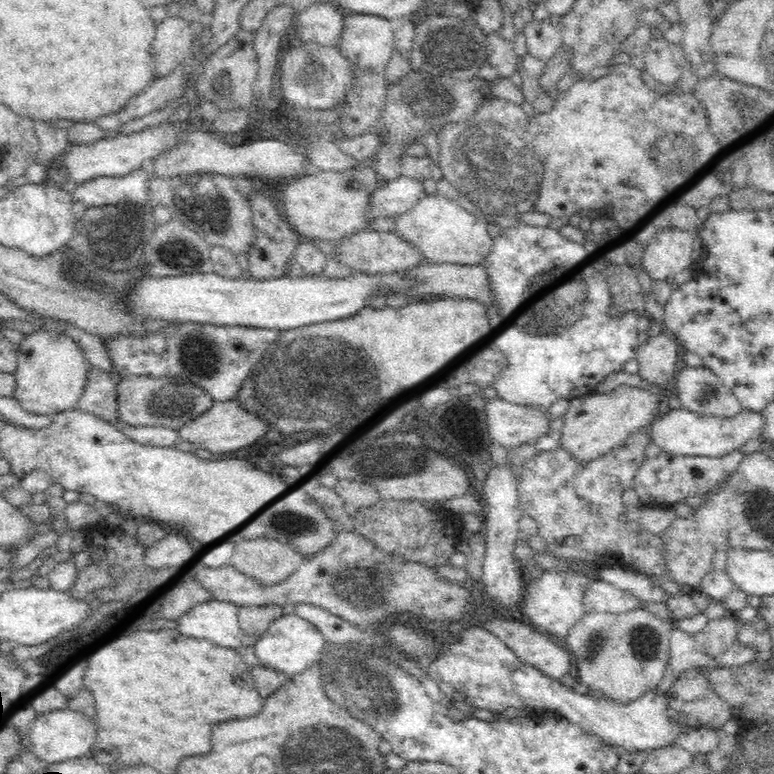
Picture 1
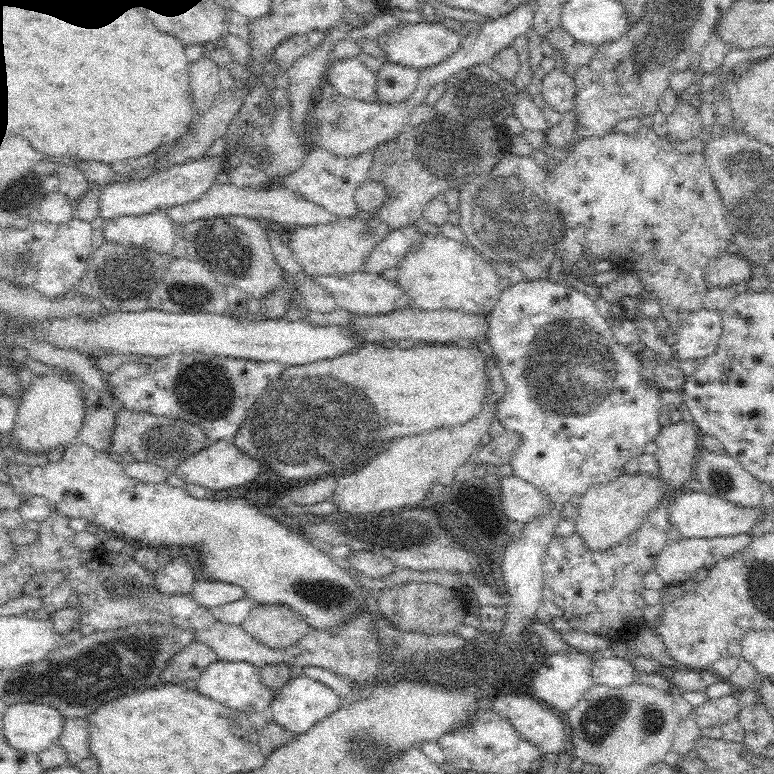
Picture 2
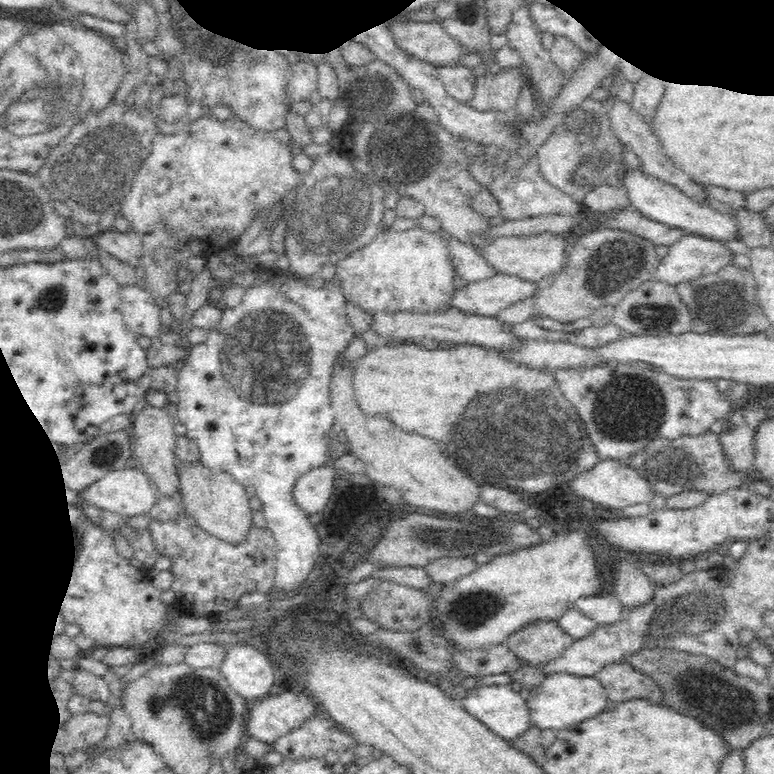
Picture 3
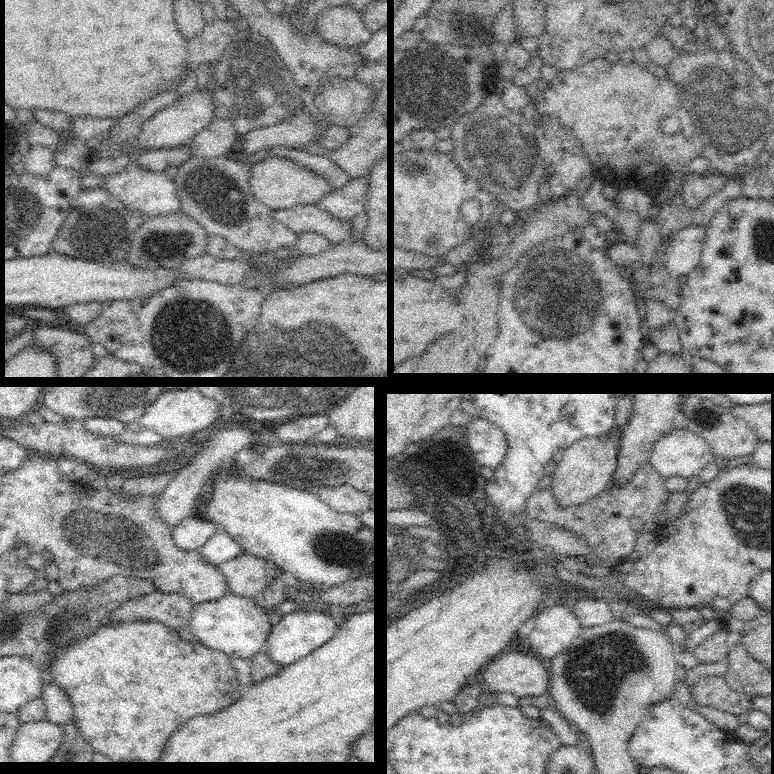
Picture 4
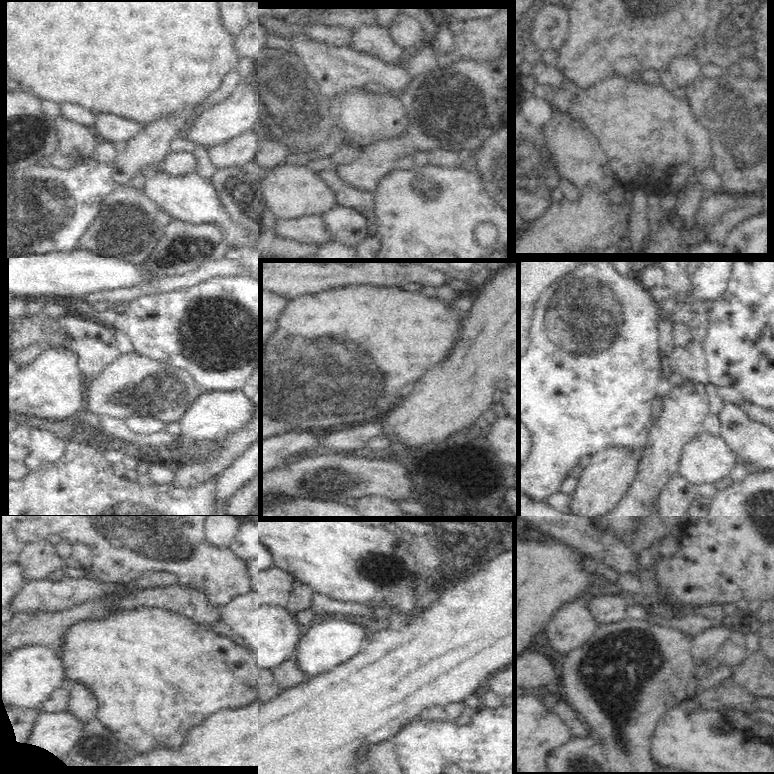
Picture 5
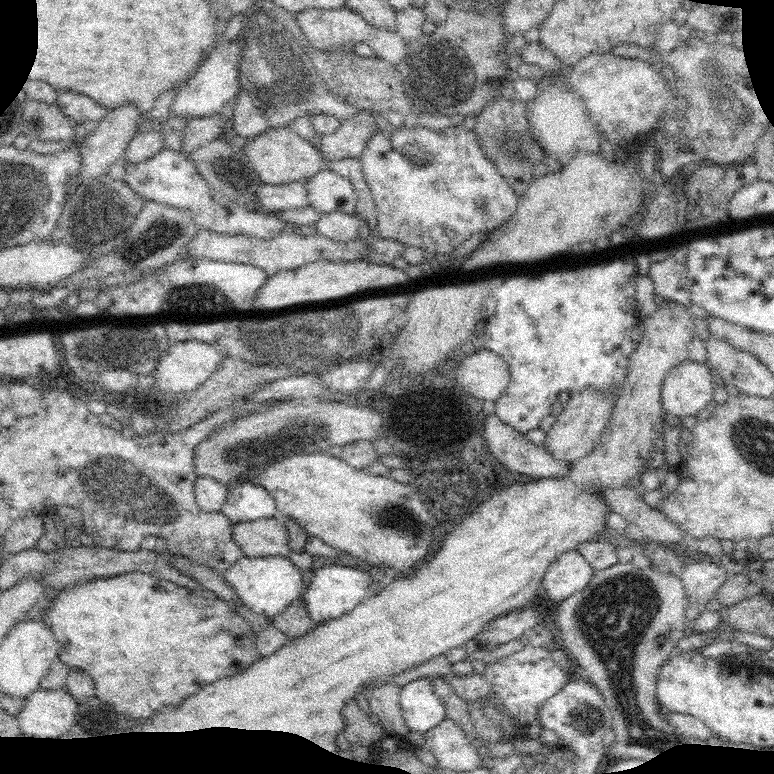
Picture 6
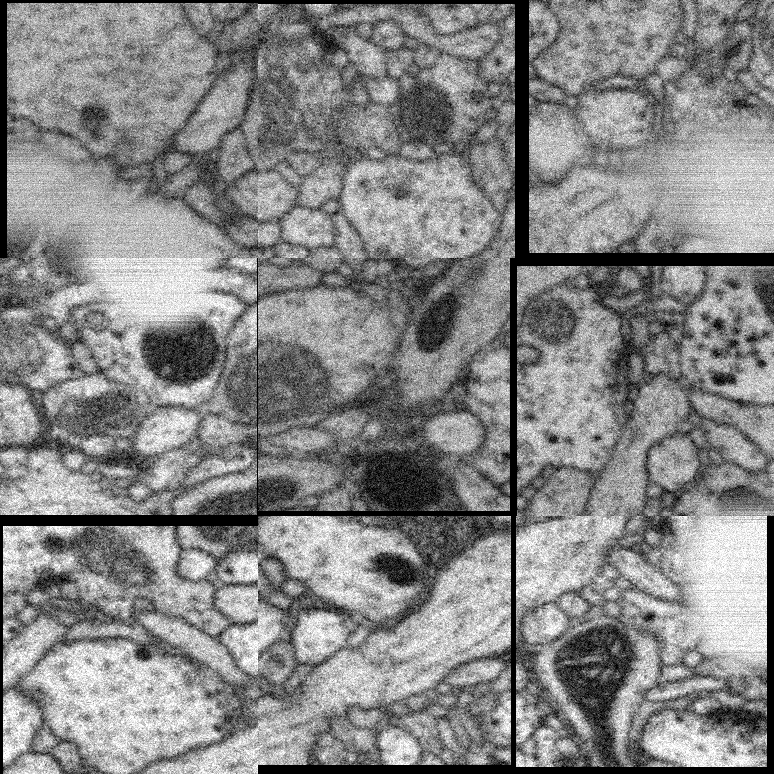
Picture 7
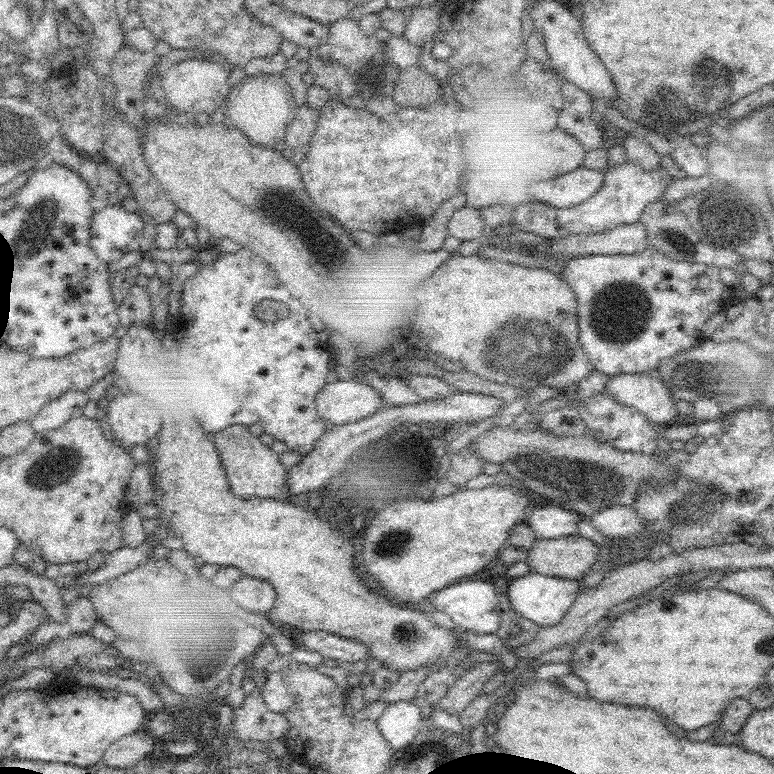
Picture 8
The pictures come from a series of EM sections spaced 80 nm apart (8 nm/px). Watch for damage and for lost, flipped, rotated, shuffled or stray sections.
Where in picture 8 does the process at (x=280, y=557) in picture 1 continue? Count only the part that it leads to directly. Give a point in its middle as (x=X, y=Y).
(x=568, y=557)

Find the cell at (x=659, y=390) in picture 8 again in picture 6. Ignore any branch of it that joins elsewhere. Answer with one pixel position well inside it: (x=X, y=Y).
(x=188, y=365)

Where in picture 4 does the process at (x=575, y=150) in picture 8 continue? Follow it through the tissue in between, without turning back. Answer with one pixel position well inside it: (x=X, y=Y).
(x=280, y=184)

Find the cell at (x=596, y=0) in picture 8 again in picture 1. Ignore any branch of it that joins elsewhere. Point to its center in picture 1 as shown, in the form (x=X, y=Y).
(x=55, y=41)

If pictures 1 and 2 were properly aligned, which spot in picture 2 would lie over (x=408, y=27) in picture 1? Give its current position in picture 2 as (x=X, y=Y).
(x=433, y=77)

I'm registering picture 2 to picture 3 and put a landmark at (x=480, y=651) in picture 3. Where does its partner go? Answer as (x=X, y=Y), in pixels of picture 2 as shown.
(x=330, y=646)

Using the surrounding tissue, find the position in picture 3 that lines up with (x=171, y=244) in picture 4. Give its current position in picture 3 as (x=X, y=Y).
(x=653, y=319)

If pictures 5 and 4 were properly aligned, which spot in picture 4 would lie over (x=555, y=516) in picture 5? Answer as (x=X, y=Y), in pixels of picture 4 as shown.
(x=531, y=522)

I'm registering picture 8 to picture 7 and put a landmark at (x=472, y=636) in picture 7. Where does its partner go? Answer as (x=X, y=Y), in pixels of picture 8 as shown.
(x=322, y=608)

